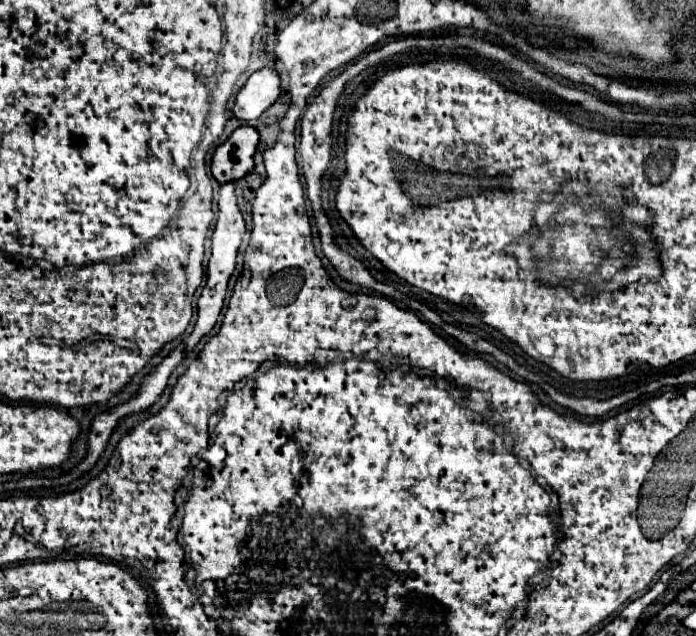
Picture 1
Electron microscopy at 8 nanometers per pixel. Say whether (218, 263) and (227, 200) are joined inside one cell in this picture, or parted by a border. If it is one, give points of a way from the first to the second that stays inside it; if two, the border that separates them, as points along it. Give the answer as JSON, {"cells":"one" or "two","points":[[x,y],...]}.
{"cells":"one","points":[[222,231]]}

